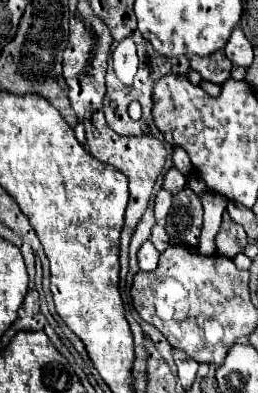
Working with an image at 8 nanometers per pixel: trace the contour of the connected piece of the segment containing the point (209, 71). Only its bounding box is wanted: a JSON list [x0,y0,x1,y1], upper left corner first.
[191,50,233,84]

